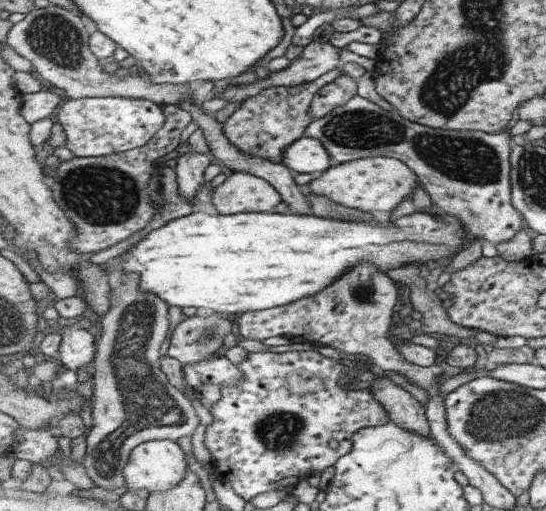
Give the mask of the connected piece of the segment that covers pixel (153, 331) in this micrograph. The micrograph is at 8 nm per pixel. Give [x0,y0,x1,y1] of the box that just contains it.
[84,270,201,489]

